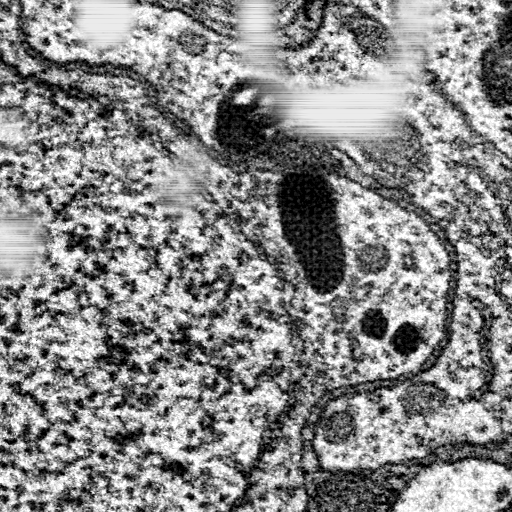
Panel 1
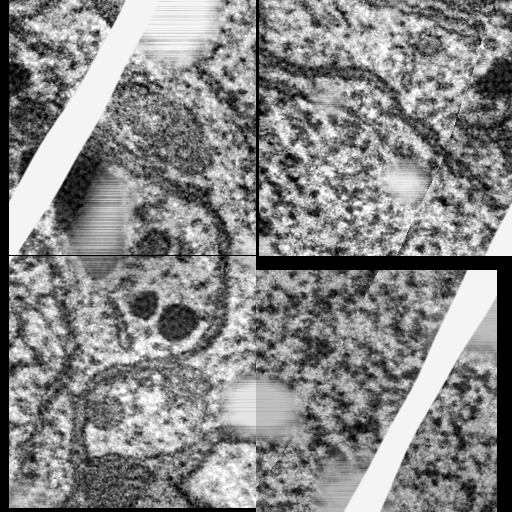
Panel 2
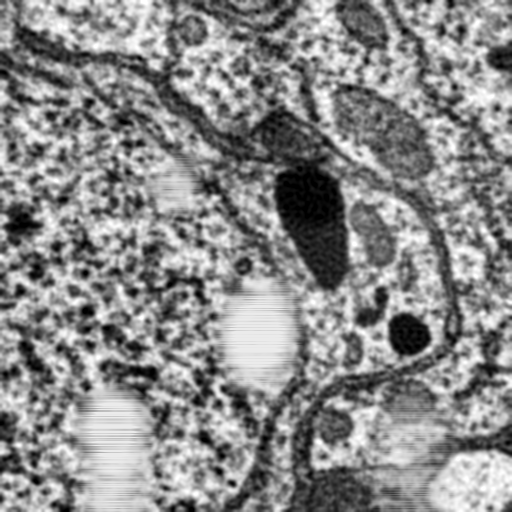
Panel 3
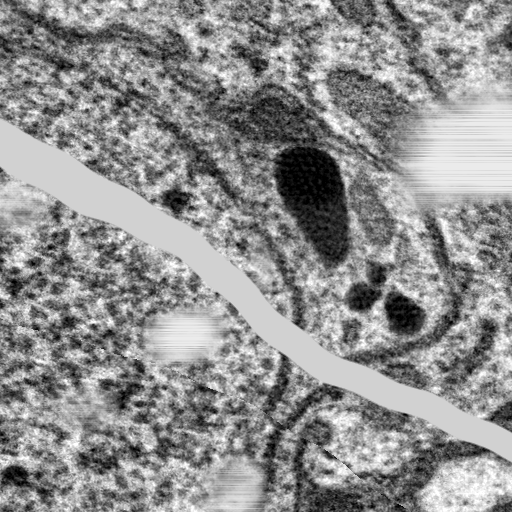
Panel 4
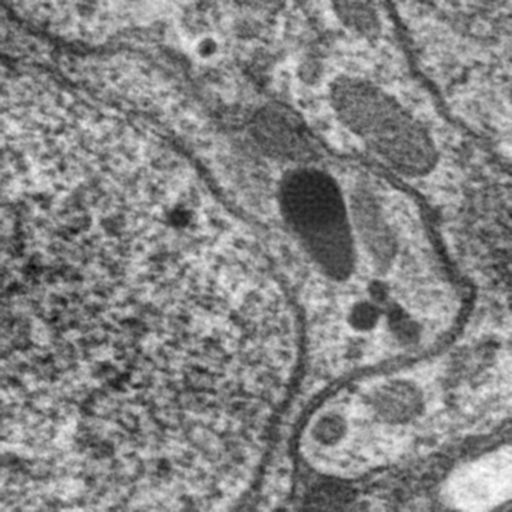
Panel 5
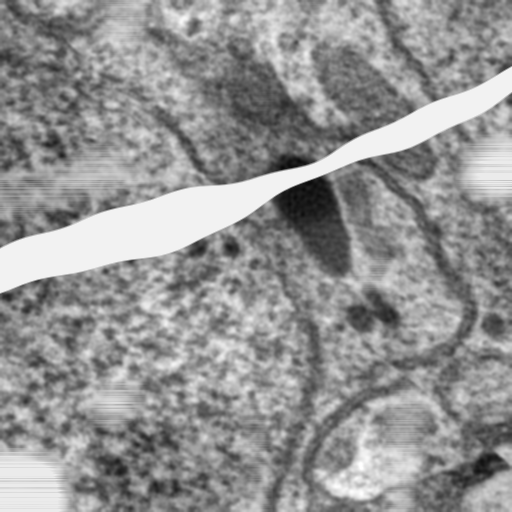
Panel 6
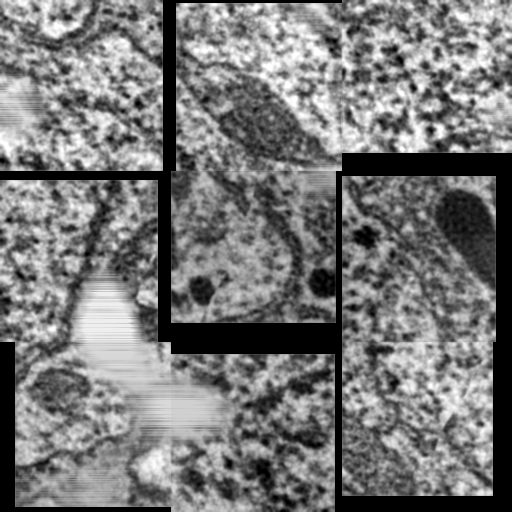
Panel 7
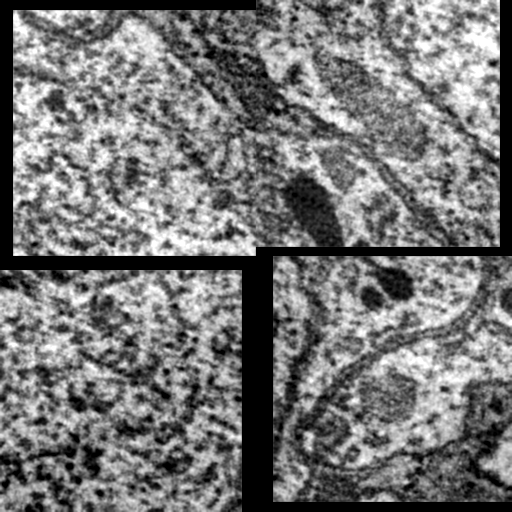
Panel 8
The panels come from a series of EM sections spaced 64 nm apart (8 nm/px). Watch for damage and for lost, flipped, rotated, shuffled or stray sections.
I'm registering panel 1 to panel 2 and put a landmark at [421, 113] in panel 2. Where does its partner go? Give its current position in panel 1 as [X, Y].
[185, 106]

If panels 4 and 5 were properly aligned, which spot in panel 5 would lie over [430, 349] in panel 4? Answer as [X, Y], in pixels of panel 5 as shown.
[433, 366]

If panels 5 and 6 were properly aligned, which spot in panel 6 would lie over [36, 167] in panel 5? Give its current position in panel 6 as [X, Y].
[36, 154]

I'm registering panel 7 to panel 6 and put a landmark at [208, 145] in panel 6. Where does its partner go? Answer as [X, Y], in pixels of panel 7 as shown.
[374, 187]

